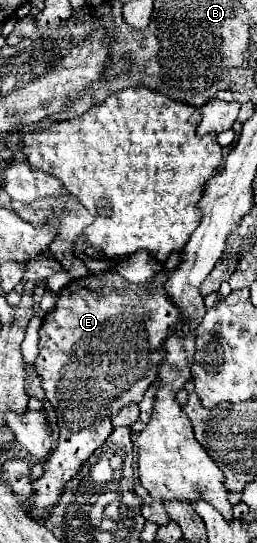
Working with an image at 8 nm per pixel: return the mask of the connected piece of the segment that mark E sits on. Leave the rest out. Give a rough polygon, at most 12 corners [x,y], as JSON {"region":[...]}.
{"region":[[166,272],[88,274],[44,318],[34,366],[58,448],[34,520],[156,380],[178,324]]}

